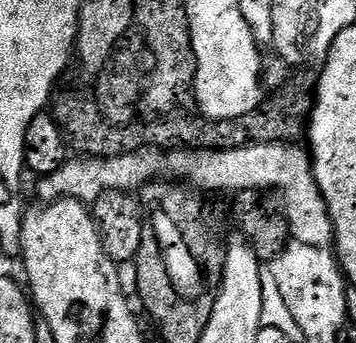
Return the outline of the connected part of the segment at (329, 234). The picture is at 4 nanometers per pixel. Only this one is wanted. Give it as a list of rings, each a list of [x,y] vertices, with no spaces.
[[[257,142],[236,146],[234,150],[200,150],[179,148],[166,158],[166,153],[155,152],[152,158],[142,158],[142,153],[122,154],[116,158],[89,158],[69,160],[57,172],[38,179],[39,194],[44,203],[61,198],[75,198],[84,204],[93,204],[106,190],[135,192],[156,176],[168,170],[170,177],[182,180],[203,192],[207,190],[276,190],[283,201],[281,213],[291,229],[292,239],[315,248],[327,248],[335,241],[335,226],[319,191],[315,173],[311,170],[311,157],[302,145],[289,142]]]

